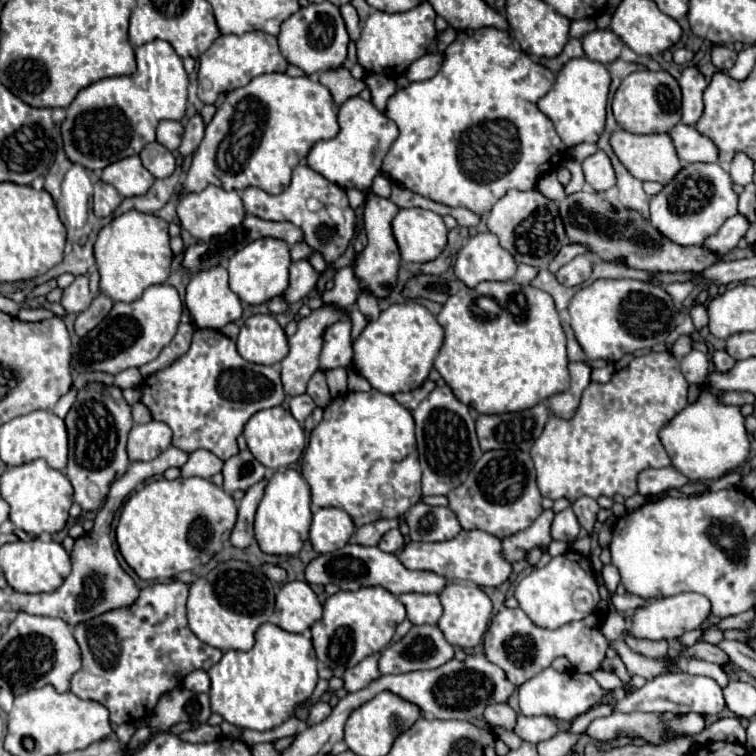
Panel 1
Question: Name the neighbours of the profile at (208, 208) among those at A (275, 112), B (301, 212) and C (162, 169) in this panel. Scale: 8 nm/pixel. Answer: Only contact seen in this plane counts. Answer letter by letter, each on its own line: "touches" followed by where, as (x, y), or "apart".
A: touches (209, 185)
B: touches (242, 202)
C: apart

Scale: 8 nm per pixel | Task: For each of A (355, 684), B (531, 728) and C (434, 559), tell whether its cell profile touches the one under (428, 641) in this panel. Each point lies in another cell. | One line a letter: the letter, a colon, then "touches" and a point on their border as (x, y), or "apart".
A: touches (378, 664)
B: apart
C: apart

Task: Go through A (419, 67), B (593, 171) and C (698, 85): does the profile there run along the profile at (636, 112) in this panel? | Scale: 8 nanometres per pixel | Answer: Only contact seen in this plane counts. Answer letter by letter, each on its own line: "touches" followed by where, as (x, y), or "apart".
A: apart
B: apart
C: touches (681, 99)

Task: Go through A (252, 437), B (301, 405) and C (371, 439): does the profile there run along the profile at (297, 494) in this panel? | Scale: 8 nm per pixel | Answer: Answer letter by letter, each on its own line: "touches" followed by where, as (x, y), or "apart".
A: touches (282, 469)
B: apart
C: touches (308, 485)

